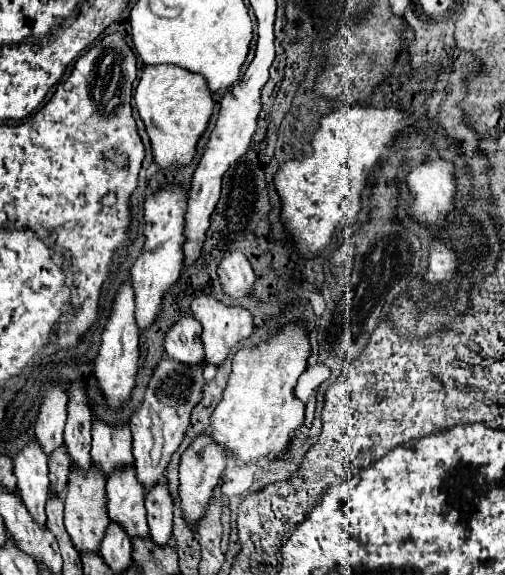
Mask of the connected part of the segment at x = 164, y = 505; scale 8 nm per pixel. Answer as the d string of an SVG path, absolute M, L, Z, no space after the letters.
M167 480L153 486L147 492L145 508L147 508L151 540L157 546L167 546L171 540L171 526L173 526L173 500L167 490Z

